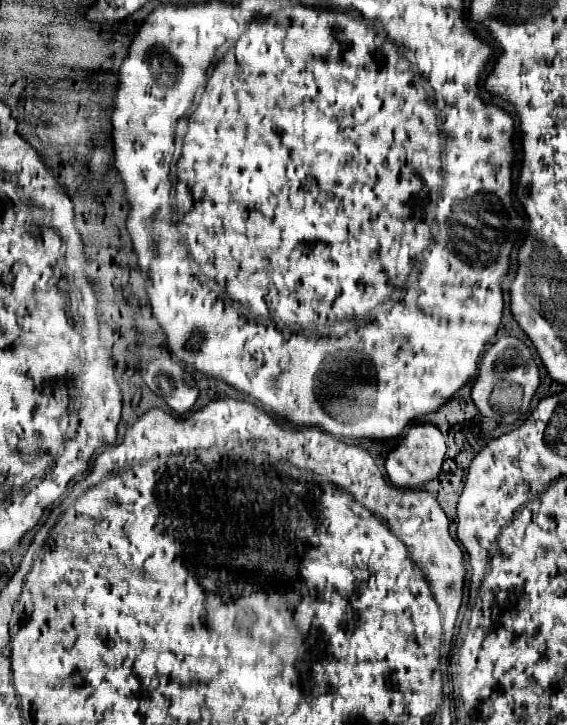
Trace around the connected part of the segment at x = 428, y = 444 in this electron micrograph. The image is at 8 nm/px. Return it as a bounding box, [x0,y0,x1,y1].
[386,422,446,488]

